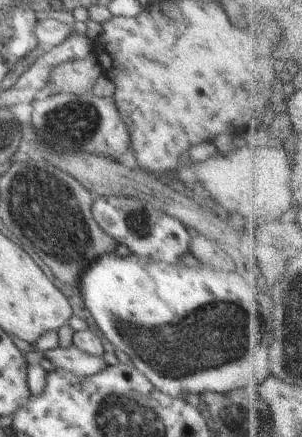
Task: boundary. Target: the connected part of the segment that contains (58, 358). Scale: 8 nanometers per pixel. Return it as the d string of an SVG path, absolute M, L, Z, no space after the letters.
M54 344L46 347L42 355L52 362L55 368L69 370L75 376L93 376L108 368L103 356L85 354L75 345L69 346L69 348L61 348Z

